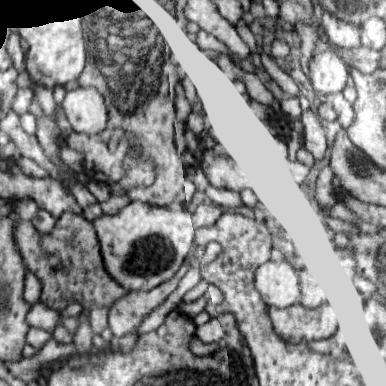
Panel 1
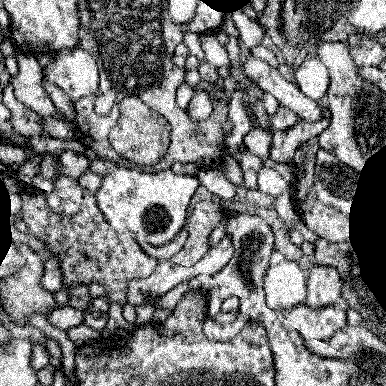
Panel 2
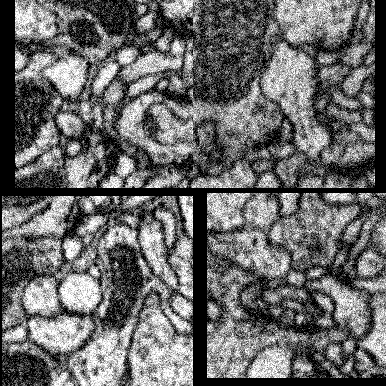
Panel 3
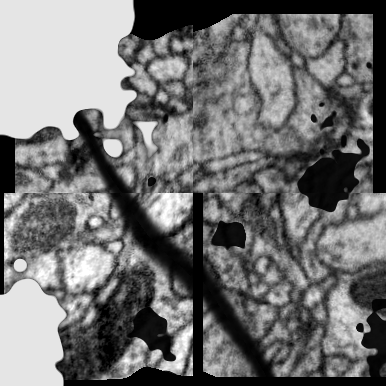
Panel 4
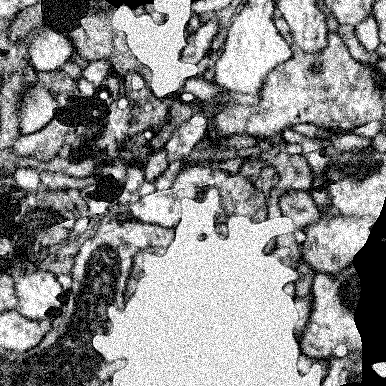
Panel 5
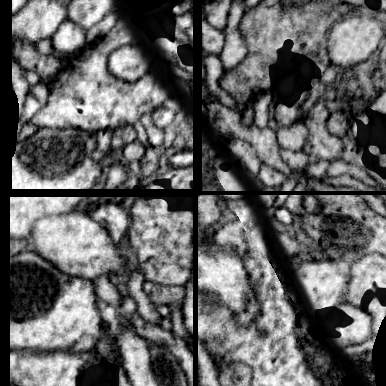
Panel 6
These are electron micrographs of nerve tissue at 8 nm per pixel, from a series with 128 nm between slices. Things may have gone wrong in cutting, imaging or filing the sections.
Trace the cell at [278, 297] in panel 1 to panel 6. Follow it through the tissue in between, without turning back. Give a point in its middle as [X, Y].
[319, 287]

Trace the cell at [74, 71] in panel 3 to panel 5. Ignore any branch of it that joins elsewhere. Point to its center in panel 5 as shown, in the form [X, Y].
[51, 49]

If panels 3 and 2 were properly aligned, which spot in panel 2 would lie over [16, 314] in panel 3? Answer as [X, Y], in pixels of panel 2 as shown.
[357, 303]

